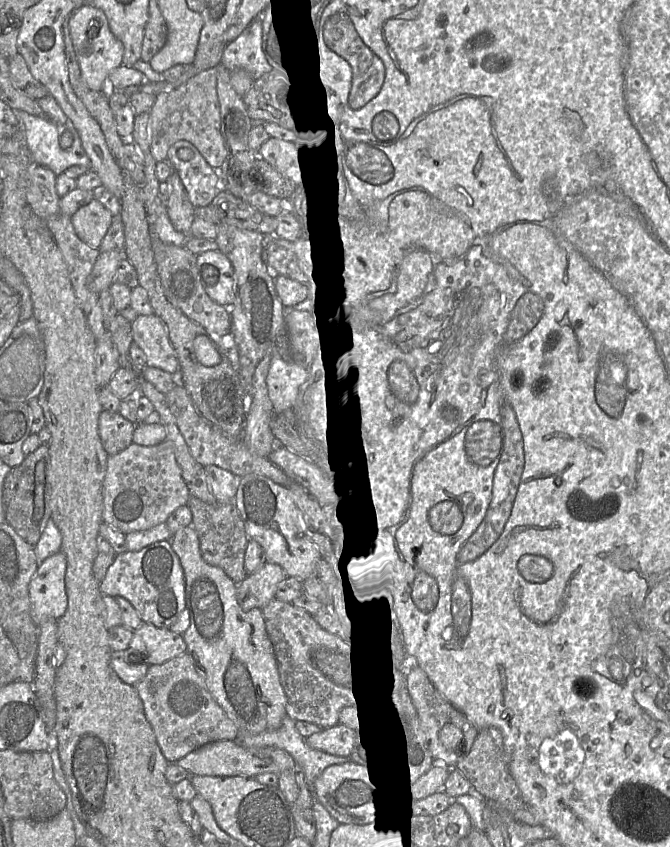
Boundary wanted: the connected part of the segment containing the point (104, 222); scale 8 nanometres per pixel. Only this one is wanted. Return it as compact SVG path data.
M93 198L76 211L71 220L77 236L90 247L98 249L112 223L113 215Z

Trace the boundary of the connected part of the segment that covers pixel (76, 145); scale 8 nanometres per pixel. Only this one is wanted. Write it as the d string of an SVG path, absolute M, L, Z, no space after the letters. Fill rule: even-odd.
M22 110L14 112L20 122L22 139L32 163L49 168L57 176L72 166L90 167L80 136L69 119L66 125L60 127L46 116L35 116ZM62 128L74 135L72 146L66 150L59 145Z

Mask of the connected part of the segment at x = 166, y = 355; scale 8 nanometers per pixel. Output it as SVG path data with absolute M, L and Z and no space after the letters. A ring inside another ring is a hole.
M155 314L138 315L132 322L133 342L145 353L146 366L177 377L179 362L163 321Z

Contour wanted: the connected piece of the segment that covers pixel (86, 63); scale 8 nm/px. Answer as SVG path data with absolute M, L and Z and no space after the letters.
M83 4L68 20L70 37L84 82L89 89L102 91L108 87L109 74L122 65L124 45L111 32L104 12L93 4Z

